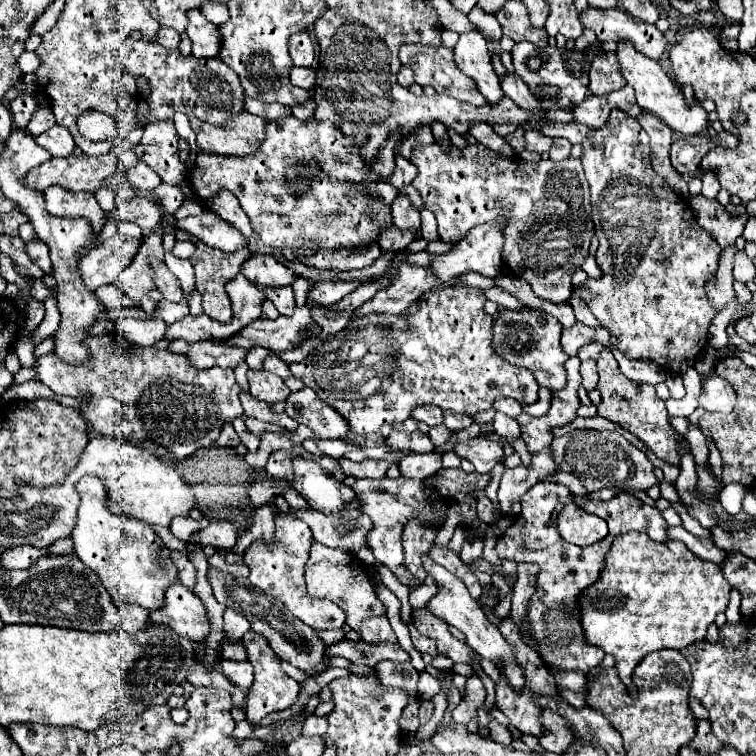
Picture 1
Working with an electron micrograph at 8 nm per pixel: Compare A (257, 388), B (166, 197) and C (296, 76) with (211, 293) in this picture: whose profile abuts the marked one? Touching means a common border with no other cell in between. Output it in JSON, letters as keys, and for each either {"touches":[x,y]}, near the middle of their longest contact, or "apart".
{"A":"apart","B":"apart","C":"apart"}

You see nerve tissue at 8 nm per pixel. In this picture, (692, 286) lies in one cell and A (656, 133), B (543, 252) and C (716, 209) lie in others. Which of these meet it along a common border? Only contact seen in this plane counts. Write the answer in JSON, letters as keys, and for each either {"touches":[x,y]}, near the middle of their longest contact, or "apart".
{"A":{"touches":[652,164]},"B":{"touches":[589,194]},"C":{"touches":[702,227]}}

